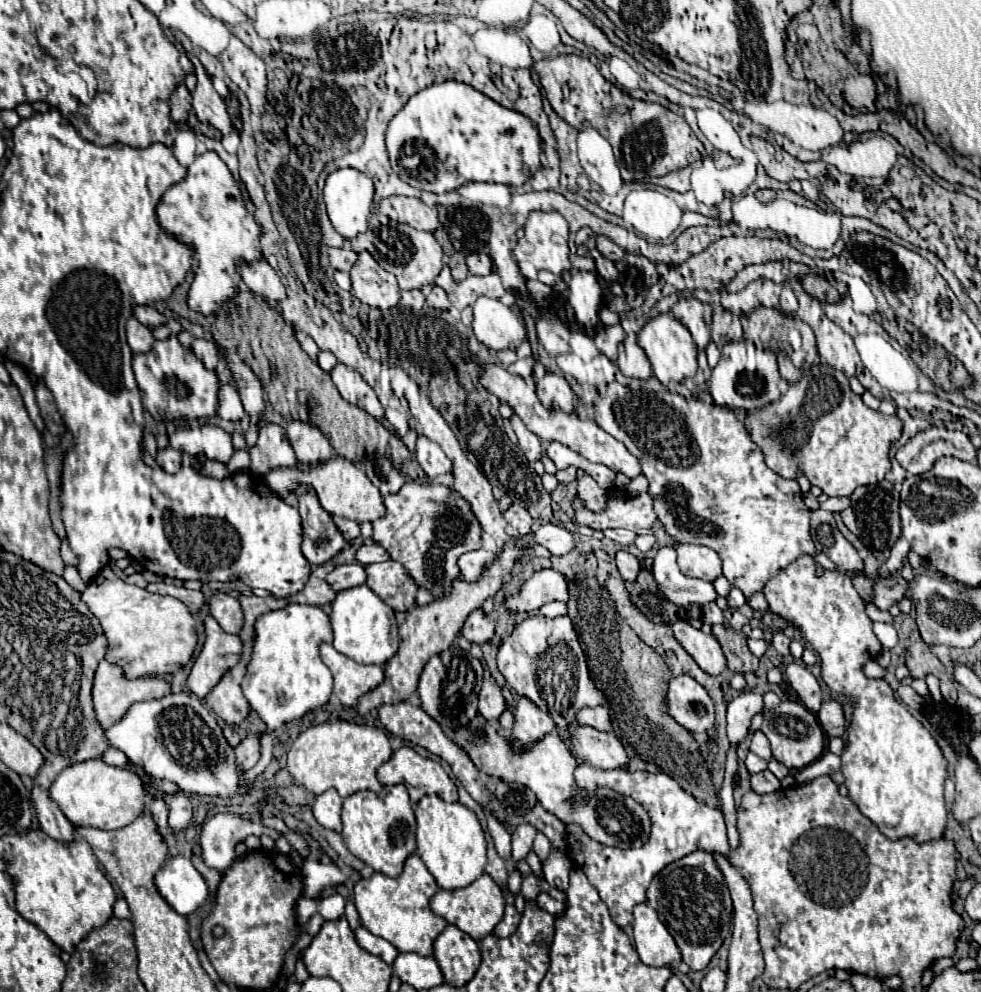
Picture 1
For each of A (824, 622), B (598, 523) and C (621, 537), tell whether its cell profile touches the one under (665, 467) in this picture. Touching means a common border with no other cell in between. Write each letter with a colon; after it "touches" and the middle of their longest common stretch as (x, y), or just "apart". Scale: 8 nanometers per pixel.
A: touches (787, 566)
B: touches (652, 505)
C: apart

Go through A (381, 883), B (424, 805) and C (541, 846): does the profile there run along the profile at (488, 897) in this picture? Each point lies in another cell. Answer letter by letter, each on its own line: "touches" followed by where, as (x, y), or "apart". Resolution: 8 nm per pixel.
A: touches (435, 913)
B: touches (465, 886)
C: apart

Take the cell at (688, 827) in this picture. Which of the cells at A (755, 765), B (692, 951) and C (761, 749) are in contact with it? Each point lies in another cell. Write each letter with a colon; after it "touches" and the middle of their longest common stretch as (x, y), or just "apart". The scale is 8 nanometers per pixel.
A: apart
B: touches (675, 861)
C: apart

